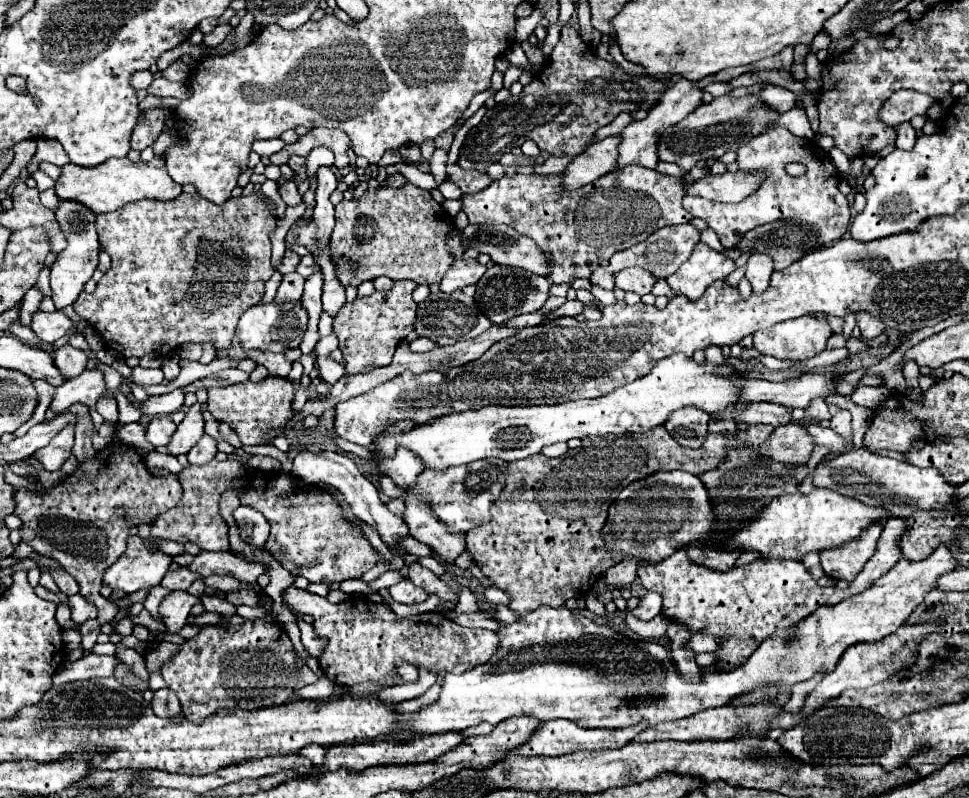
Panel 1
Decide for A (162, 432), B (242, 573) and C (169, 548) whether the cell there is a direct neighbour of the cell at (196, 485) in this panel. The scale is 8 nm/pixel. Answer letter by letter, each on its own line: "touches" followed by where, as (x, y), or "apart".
A: apart
B: touches (215, 550)
C: touches (167, 539)

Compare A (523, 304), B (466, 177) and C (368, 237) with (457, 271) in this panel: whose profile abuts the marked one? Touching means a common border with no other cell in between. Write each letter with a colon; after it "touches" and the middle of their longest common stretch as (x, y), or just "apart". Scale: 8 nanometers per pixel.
A: touches (480, 277)
B: apart
C: touches (445, 272)

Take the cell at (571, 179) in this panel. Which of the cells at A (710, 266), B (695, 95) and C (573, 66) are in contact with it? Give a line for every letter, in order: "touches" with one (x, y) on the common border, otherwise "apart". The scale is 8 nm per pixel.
A: apart
B: touches (616, 153)
C: touches (582, 151)

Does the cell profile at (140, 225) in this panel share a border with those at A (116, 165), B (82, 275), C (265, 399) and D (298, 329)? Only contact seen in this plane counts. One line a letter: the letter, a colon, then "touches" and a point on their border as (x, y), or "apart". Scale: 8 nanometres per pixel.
A: touches (138, 201)
B: touches (97, 234)
C: touches (278, 376)
D: touches (241, 346)

